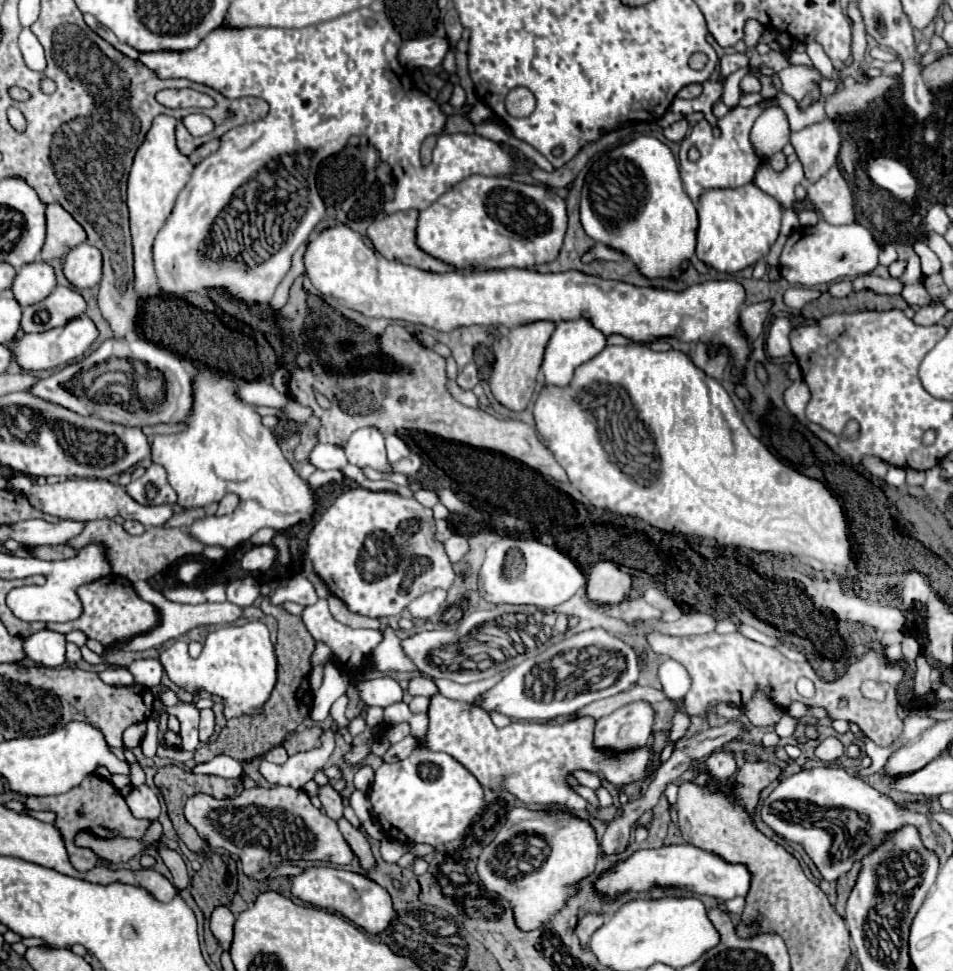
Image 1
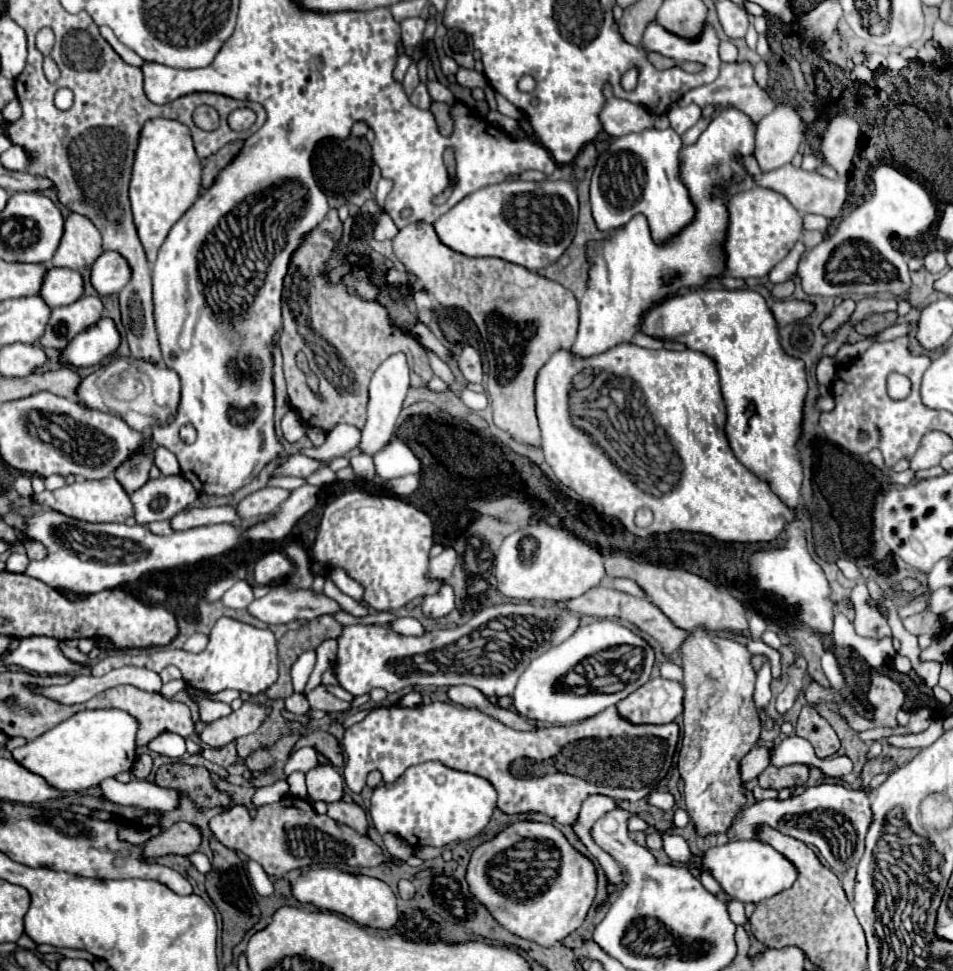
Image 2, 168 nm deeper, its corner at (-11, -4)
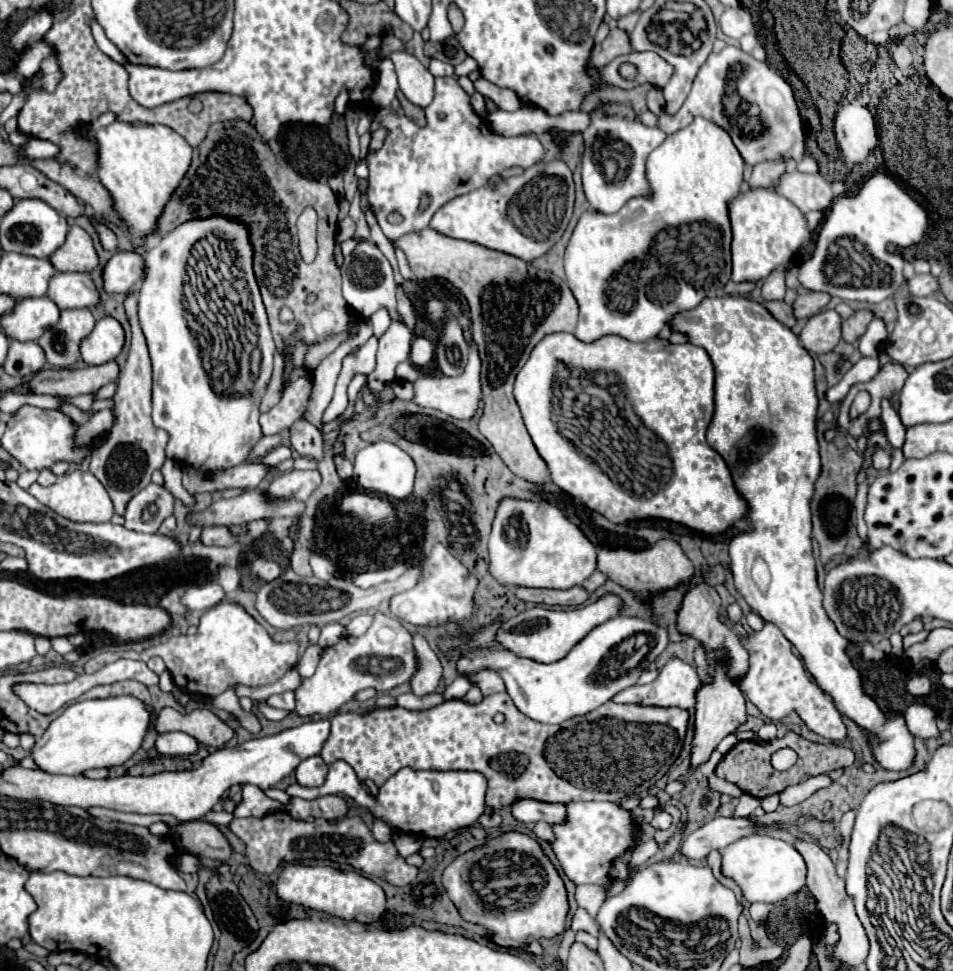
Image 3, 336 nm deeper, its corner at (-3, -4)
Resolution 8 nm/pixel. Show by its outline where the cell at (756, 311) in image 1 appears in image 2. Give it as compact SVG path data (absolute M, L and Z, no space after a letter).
M784 299L784 301L774 301L770 311L778 323L778 327L786 327L790 323L796 323L804 319L814 307L806 301L796 301L796 299Z

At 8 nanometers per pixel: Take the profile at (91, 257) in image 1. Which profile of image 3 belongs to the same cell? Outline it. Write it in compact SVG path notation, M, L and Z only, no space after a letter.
M118 251L104 267L104 289L108 293L128 293L144 277L144 257L134 251Z

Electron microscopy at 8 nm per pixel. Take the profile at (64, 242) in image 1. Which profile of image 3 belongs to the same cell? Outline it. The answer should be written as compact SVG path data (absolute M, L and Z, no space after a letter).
M74 225L68 231L64 245L50 257L50 263L56 267L56 271L62 271L62 273L68 273L68 271L90 273L98 267L100 259L94 249L92 237L82 227Z

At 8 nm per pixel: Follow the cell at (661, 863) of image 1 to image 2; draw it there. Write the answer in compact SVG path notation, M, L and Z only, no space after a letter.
M750 839L750 841L730 841L720 847L708 849L702 857L702 869L708 871L720 887L740 903L760 903L762 899L768 899L788 887L796 881L796 869L794 865L784 859L778 851L774 851L770 845Z

